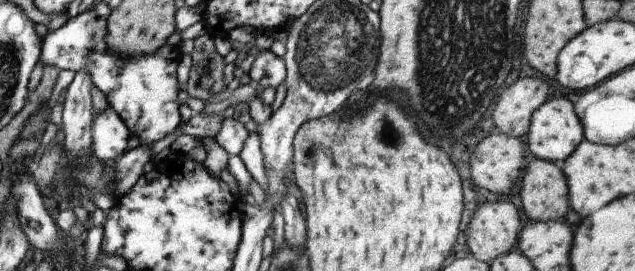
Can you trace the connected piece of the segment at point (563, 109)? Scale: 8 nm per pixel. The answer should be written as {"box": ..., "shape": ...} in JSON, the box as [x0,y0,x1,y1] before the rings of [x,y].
{"box":[525,97,583,164],"shape":[[[551,97],[548,102],[539,105],[531,113],[525,138],[531,157],[550,160],[557,164],[566,159],[583,138],[583,126],[574,113],[572,98],[554,97],[552,99]]]}

